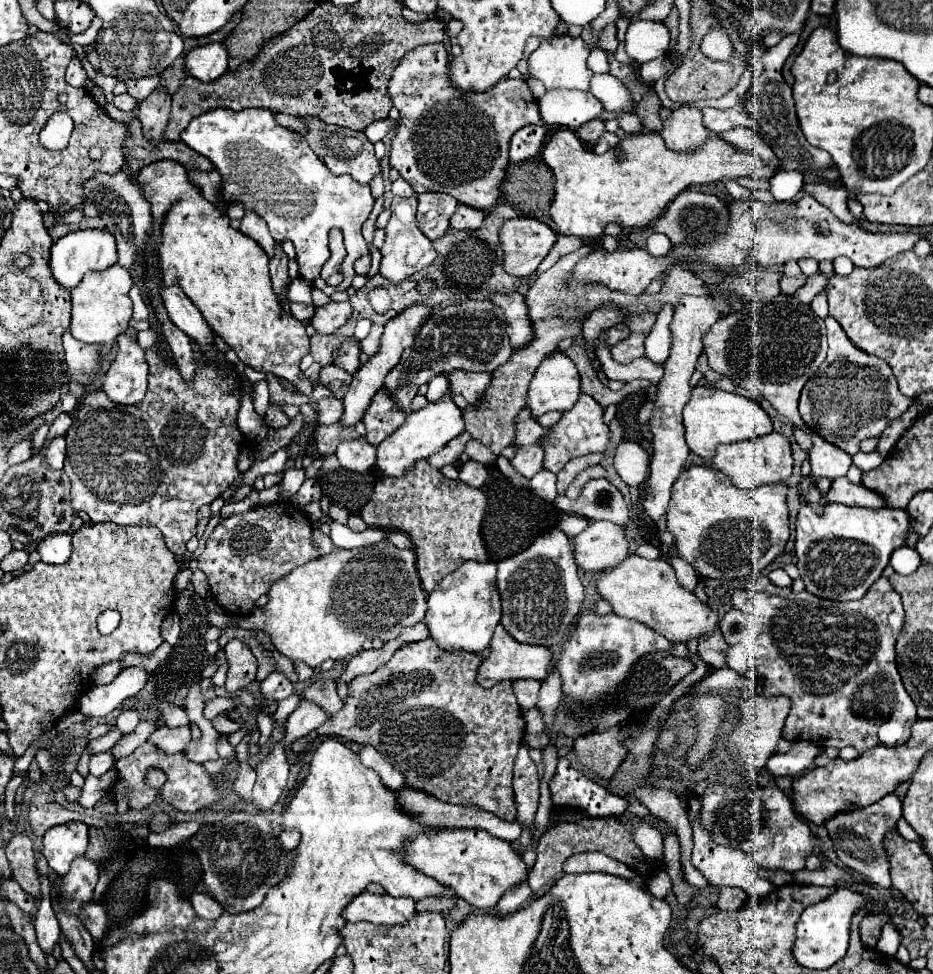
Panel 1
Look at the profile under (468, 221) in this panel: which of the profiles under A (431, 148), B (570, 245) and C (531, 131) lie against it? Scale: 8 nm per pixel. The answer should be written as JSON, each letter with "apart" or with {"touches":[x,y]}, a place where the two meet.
{"A":{"touches":[473,206]},"B":"apart","C":"apart"}

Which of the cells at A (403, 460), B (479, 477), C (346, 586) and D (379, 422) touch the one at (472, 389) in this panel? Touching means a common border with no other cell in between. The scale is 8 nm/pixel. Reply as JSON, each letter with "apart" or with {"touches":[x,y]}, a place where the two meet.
{"A":{"touches":[455,402]},"B":"apart","C":"apart","D":"apart"}

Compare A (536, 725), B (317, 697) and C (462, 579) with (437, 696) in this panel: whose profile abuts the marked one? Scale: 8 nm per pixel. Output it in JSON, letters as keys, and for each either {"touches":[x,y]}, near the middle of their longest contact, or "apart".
{"A":{"touches":[524,722]},"B":{"touches":[338,711]},"C":{"touches":[448,651]}}

